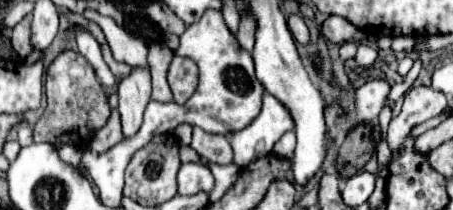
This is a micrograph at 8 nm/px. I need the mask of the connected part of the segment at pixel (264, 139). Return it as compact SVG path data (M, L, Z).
M265 93L259 117L251 125L231 133L229 137L235 153L235 165L241 169L253 159L269 155L273 151L273 145L281 139L281 135L291 131L293 127L295 123L291 121L291 113L287 113L285 105L273 95Z

